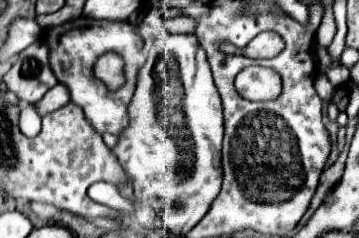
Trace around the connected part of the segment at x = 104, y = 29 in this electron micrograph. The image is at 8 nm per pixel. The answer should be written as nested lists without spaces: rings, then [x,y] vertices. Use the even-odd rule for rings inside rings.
[[[77,17],[73,21],[67,21],[57,27],[43,29],[41,33],[41,43],[49,47],[49,63],[51,69],[61,85],[65,85],[71,93],[71,101],[79,105],[85,111],[85,117],[91,121],[97,133],[113,133],[119,135],[123,127],[127,127],[127,103],[133,97],[135,91],[135,75],[137,69],[145,63],[145,55],[139,45],[139,35],[129,23],[109,23],[109,21],[99,21],[91,17]],[[103,53],[117,53],[123,55],[125,69],[123,75],[127,75],[127,83],[119,87],[119,91],[107,91],[99,79],[95,79],[93,73],[93,63],[99,55]]]

